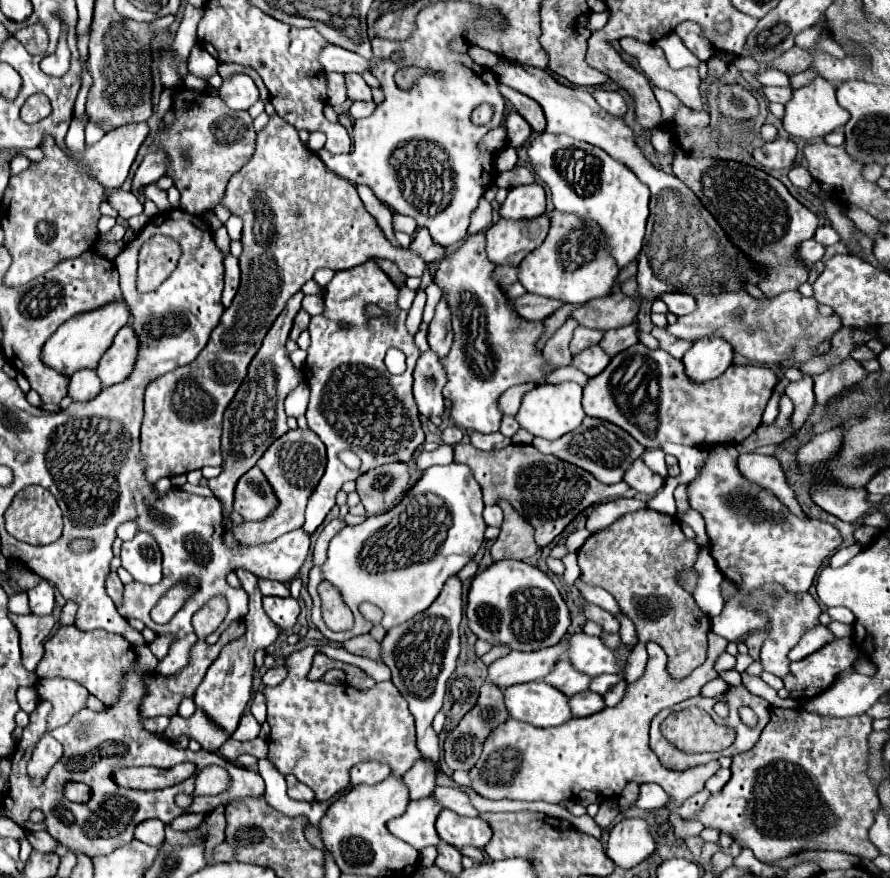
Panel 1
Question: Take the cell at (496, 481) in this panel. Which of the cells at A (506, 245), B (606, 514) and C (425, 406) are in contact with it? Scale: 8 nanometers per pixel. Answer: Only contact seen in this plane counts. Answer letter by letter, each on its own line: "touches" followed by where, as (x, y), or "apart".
A: apart
B: touches (610, 500)
C: apart

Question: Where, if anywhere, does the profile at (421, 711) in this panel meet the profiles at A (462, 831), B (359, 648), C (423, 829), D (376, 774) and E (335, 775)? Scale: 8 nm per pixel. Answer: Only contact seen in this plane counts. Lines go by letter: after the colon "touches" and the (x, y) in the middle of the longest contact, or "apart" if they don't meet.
A: apart
B: touches (381, 652)
C: apart
D: apart
E: touches (411, 715)

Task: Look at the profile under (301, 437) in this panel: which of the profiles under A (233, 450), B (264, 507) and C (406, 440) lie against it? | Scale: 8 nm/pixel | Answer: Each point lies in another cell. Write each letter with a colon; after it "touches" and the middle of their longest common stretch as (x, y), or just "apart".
A: touches (271, 444)
B: touches (272, 492)
C: touches (321, 476)

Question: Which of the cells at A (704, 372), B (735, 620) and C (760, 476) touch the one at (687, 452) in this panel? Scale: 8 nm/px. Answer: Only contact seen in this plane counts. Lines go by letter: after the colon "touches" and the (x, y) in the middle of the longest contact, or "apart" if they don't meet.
A: apart
B: touches (701, 468)
C: apart

